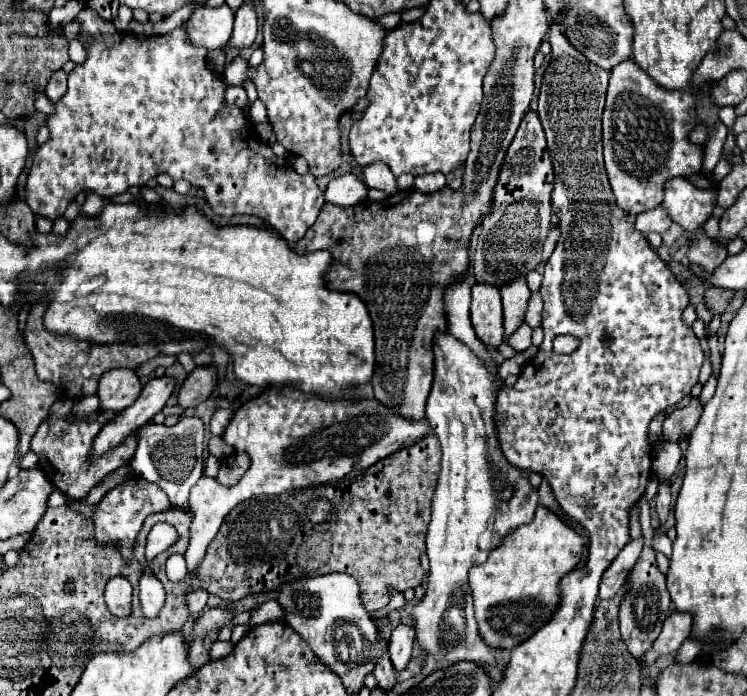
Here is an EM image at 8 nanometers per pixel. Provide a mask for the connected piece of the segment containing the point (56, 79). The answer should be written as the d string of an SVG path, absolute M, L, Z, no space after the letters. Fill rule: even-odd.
M55 71L51 75L51 81L47 83L47 89L45 89L45 95L51 99L51 101L59 101L63 95L65 95L65 89L67 89L67 83L65 81L65 75L63 71Z

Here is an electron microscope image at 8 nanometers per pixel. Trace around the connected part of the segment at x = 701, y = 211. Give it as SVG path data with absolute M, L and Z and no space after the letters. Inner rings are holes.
M721 157L721 161L715 165L711 173L713 191L699 189L681 177L667 181L663 207L669 211L671 219L679 223L685 231L701 229L701 225L713 215L713 207L717 205L719 181L729 173L729 169L731 163L725 157Z

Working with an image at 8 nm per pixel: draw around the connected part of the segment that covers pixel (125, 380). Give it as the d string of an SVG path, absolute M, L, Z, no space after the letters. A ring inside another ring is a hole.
M111 369L99 381L97 395L101 409L123 411L135 403L141 389L141 381L133 369Z

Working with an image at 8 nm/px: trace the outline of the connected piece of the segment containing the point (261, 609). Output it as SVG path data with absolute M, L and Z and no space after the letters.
M265 601L259 607L251 609L251 619L249 625L255 627L259 623L267 623L267 621L275 621L275 619L283 619L283 609L277 601Z

